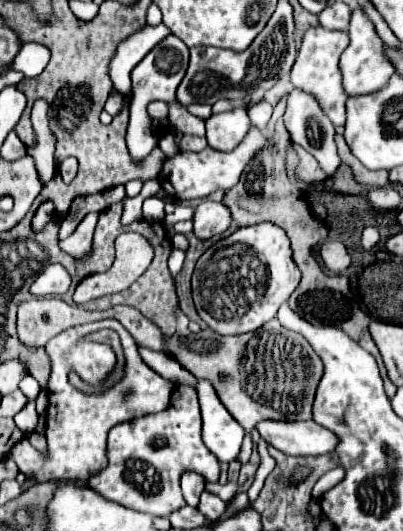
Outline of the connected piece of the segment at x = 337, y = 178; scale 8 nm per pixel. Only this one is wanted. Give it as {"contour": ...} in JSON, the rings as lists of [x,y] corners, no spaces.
{"contour":[[[342,164],[340,170],[330,178],[328,188],[332,192],[340,192],[340,194],[360,194],[362,192],[362,186],[354,180],[352,170],[346,164]]]}

